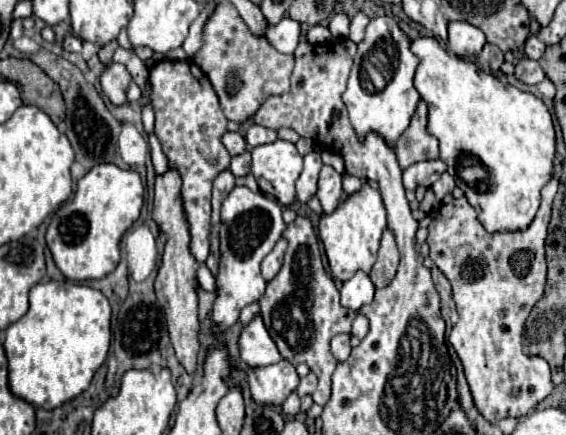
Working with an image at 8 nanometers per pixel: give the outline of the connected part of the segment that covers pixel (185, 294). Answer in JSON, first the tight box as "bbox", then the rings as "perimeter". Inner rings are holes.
{"bbox":[152,168,200,374],"perimeter":[[[168,168],[164,174],[156,176],[156,196],[154,196],[154,210],[152,218],[158,222],[160,230],[168,234],[168,242],[164,246],[164,256],[162,256],[162,266],[156,276],[156,298],[160,304],[164,304],[166,312],[166,322],[168,322],[168,332],[172,346],[176,350],[178,362],[186,368],[188,374],[194,374],[196,370],[196,358],[200,350],[198,342],[198,332],[200,332],[200,322],[198,322],[198,262],[190,252],[190,226],[186,220],[184,212],[184,202],[182,202],[182,178],[176,168]]]}

